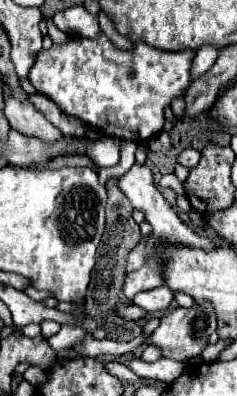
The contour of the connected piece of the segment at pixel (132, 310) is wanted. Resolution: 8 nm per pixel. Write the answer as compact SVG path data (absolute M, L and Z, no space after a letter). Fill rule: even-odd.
M131 304L127 307L122 307L121 309L117 309L117 313L121 315L121 317L125 317L127 320L138 321L146 317L147 312L144 309L140 308L135 304Z

